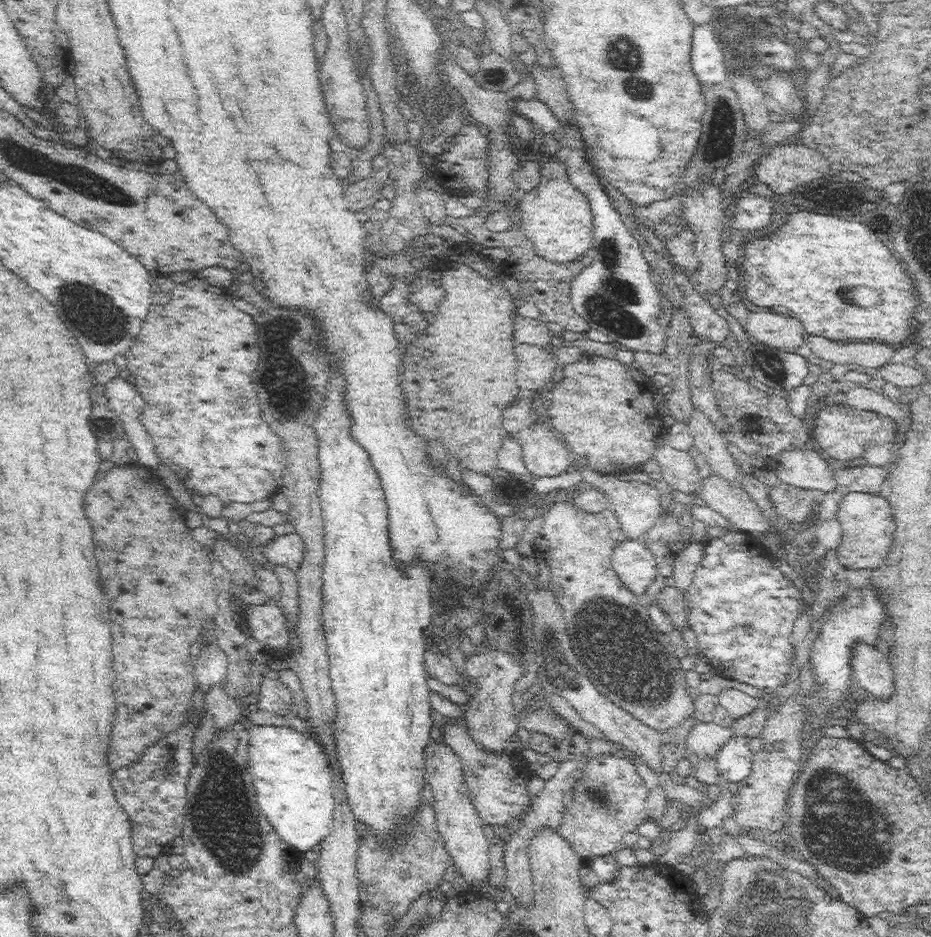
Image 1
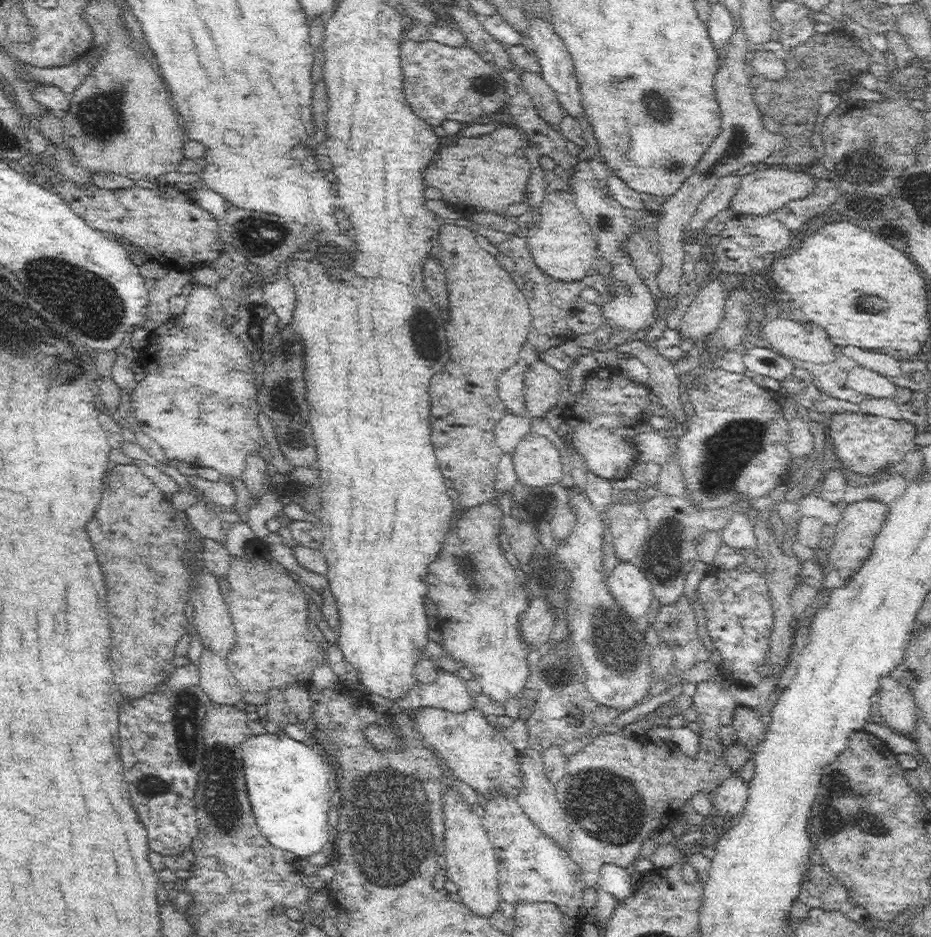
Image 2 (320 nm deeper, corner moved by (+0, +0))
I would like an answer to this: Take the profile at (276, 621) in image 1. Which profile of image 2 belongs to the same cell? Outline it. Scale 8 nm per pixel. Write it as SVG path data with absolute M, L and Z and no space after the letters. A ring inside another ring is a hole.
M246 548L246 556L232 559L227 579L230 590L226 592L236 642L227 658L227 668L235 677L242 700L260 704L268 702L268 691L286 684L306 684L312 670L326 661L308 626L308 596L288 576L280 578L278 564L262 562L262 550Z

